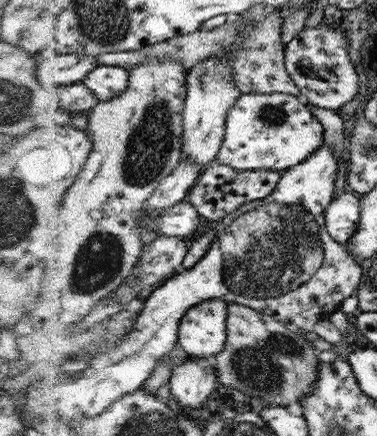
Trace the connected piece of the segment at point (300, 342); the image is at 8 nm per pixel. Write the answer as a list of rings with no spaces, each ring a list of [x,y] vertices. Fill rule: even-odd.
[[[230,302],[228,324],[228,344],[226,349],[216,356],[220,384],[237,388],[250,397],[262,399],[268,408],[272,406],[289,408],[294,403],[299,403],[302,407],[302,399],[306,399],[306,395],[312,391],[311,387],[317,378],[320,361],[314,353],[316,349],[312,349],[312,345],[302,334],[294,333],[273,316],[240,303]]]

